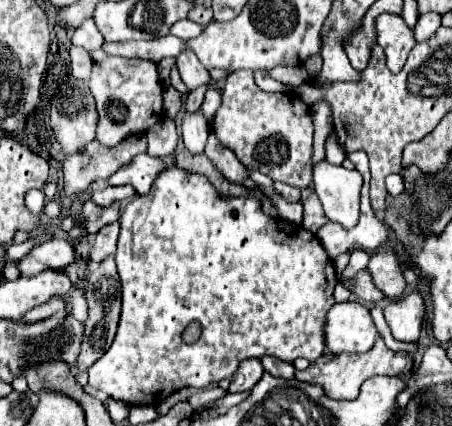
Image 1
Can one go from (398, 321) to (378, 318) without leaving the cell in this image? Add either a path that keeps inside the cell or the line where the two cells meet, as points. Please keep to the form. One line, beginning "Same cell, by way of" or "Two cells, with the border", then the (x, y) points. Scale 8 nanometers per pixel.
Two cells, with the border (383, 310), (385, 320), (387, 320), (395, 340), (417, 343)

